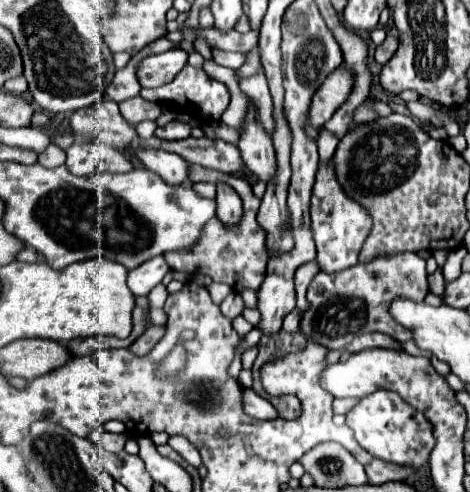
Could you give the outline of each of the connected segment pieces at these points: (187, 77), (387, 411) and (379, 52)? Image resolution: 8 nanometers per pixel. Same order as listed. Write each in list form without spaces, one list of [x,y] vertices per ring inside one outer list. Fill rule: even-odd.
[[[186,64],[186,66],[176,74],[176,78],[174,78],[170,84],[164,84],[164,86],[158,86],[158,88],[142,88],[140,96],[142,96],[144,100],[150,100],[150,102],[172,104],[172,106],[176,106],[180,112],[188,112],[188,114],[192,114],[194,118],[198,118],[200,122],[218,122],[220,116],[224,114],[224,110],[226,110],[228,104],[230,104],[230,92],[228,92],[228,88],[226,88],[222,82],[212,80],[202,68],[194,68],[194,66],[190,66],[190,64]]]
[[[376,390],[358,400],[358,404],[346,414],[346,424],[352,428],[356,442],[364,450],[386,462],[420,468],[426,464],[434,448],[432,424],[428,424],[422,412],[416,412],[416,408],[408,406],[400,396],[388,390]]]
[[[388,34],[386,40],[376,48],[376,62],[378,64],[386,64],[386,60],[392,58],[392,54],[396,52],[396,48],[398,48],[398,38],[392,36],[392,34]]]

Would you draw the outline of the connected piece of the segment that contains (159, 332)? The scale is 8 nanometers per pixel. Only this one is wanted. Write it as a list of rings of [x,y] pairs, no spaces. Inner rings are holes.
[[[150,326],[128,350],[134,354],[134,356],[146,356],[156,344],[158,340],[164,336],[164,328],[158,328],[158,326]]]

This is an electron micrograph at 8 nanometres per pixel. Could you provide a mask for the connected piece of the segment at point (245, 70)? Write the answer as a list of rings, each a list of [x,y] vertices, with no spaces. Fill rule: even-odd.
[[[254,46],[248,54],[246,54],[246,62],[242,68],[238,68],[238,82],[248,78],[248,76],[254,76],[258,70],[262,70],[262,62],[260,62],[260,52],[258,52],[258,46]]]

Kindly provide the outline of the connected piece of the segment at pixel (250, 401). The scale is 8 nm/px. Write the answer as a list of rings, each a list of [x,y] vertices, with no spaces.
[[[246,388],[242,392],[242,408],[248,416],[252,416],[256,420],[274,420],[274,418],[278,418],[274,406],[268,400],[264,400],[262,396],[258,396],[252,388]]]

